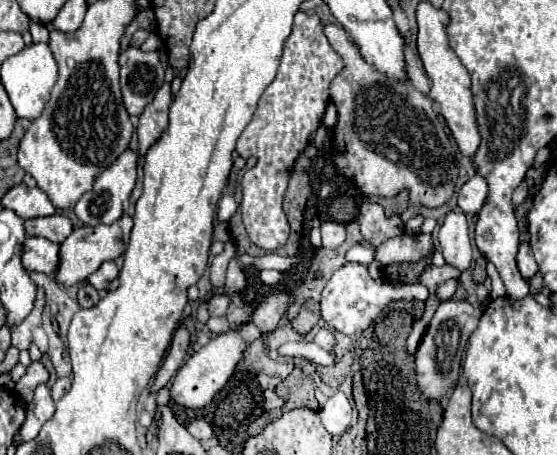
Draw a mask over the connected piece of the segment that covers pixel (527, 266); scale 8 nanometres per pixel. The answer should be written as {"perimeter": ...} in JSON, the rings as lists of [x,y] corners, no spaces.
{"perimeter":[[[528,243],[520,245],[518,255],[516,255],[516,263],[518,263],[518,269],[520,269],[522,277],[526,277],[526,279],[530,279],[538,271],[538,265],[534,261],[534,255],[532,255],[532,249],[530,249]]]}

